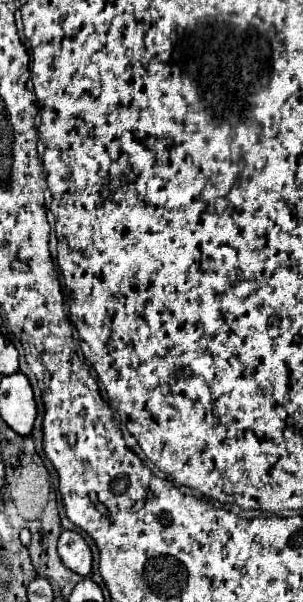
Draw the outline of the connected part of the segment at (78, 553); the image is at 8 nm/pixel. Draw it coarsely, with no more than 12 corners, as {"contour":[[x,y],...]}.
{"contour":[[65,530],[59,556],[75,574],[87,576],[91,548],[81,534]]}

